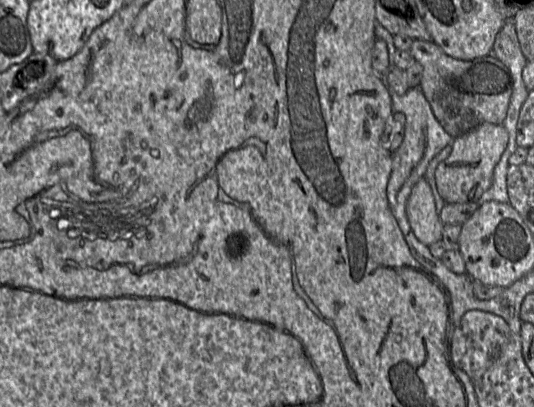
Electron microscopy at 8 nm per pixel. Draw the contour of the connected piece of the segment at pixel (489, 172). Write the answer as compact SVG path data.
M483 123L452 140L452 150L435 170L435 183L439 195L446 203L477 202L492 184L495 166L509 140L503 125Z

